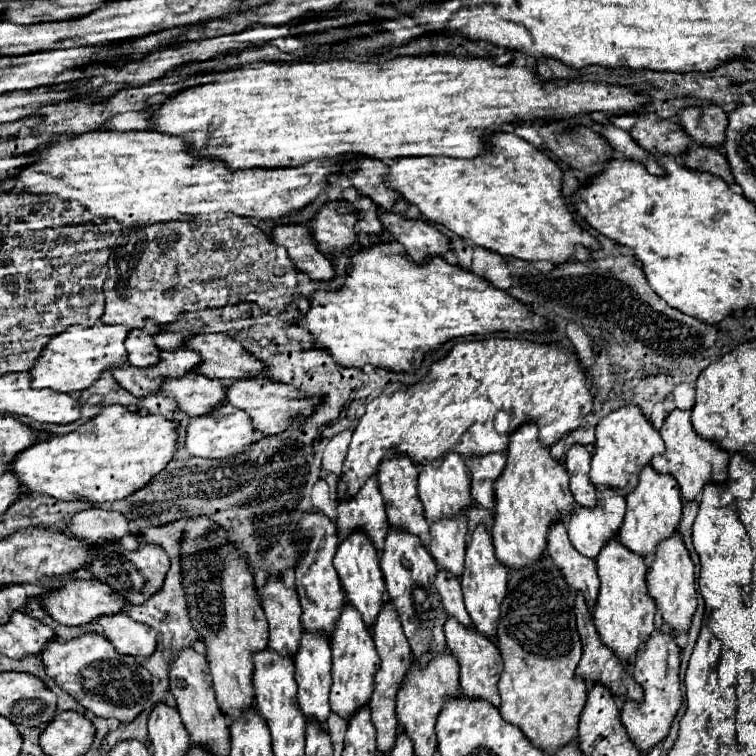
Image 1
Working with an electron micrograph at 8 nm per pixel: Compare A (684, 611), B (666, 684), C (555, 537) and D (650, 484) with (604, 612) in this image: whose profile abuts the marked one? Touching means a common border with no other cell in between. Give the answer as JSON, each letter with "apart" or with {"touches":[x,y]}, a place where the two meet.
{"A":{"touches":[647,585]},"B":{"touches":[641,644]},"C":{"touches":[599,584]},"D":{"touches":[631,549]}}

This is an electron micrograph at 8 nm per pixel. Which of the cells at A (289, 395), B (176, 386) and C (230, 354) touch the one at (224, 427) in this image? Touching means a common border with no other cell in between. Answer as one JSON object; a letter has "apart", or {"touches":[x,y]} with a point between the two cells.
{"A":{"touches":[245,413]},"B":{"touches":[207,412]},"C":"apart"}

